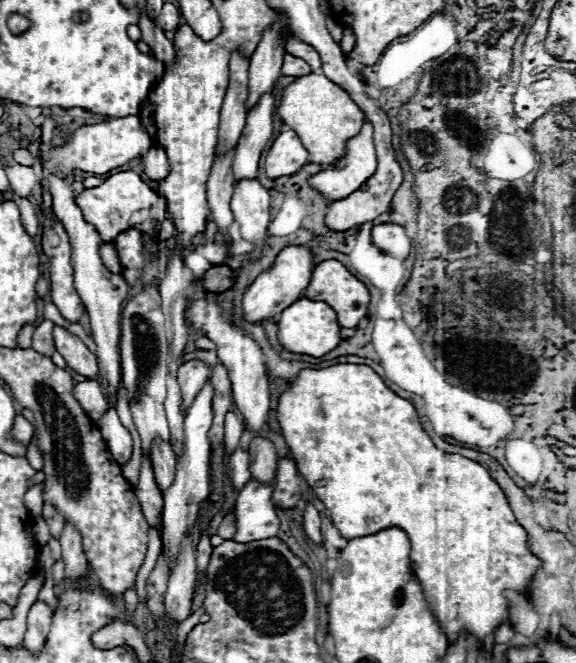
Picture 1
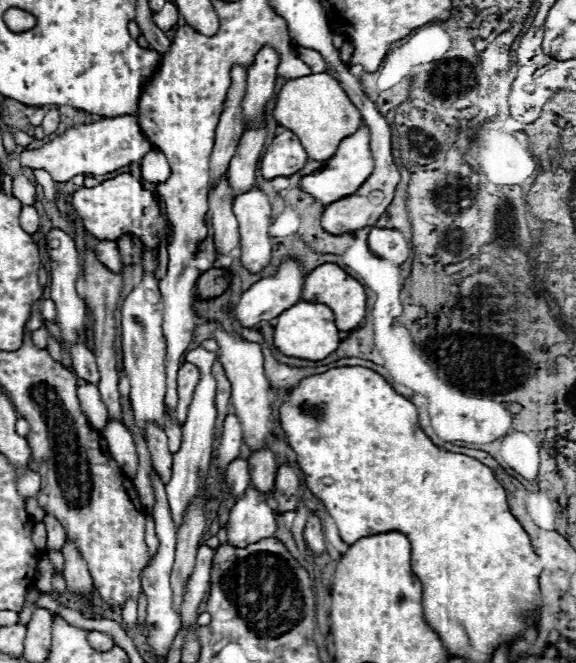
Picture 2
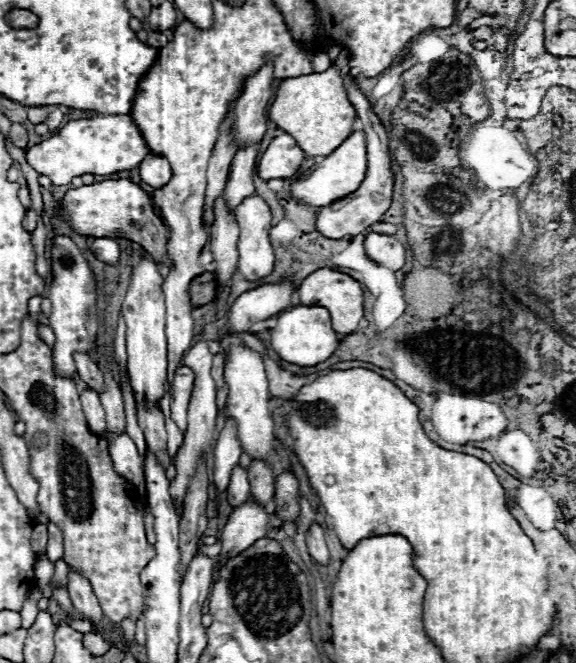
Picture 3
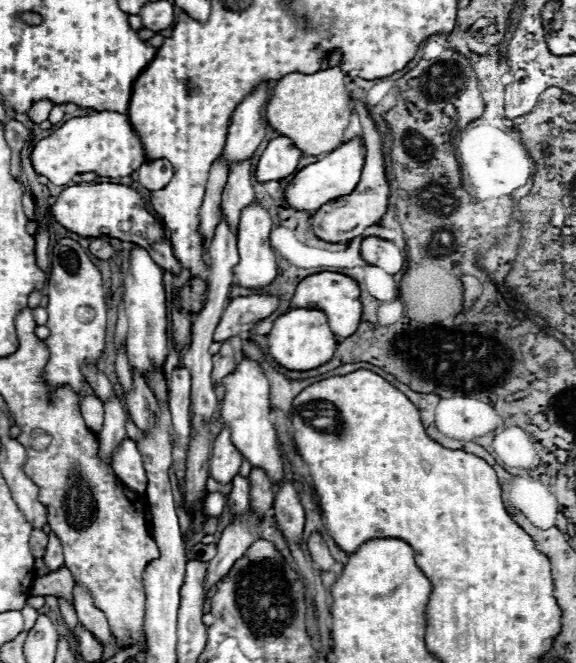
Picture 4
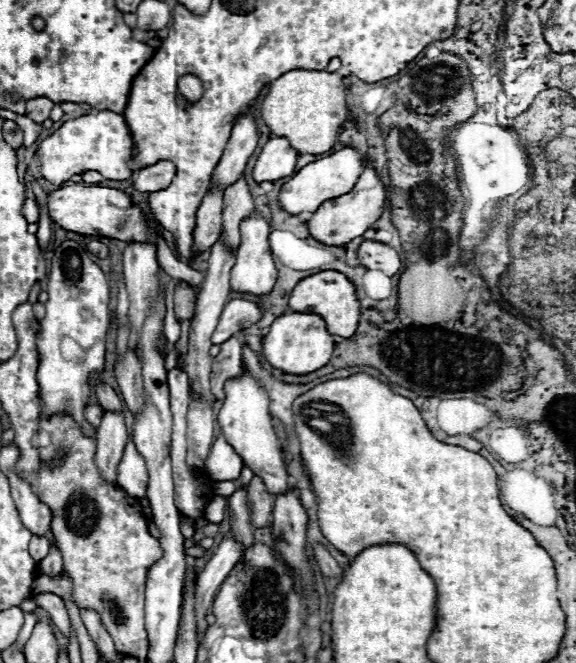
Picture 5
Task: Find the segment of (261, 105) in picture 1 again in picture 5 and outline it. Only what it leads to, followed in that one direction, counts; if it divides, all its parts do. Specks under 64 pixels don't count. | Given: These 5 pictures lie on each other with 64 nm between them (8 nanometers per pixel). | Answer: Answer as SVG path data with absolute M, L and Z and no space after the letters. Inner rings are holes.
M244 178L224 190L224 218L222 218L222 234L224 244L230 250L238 250L240 246L240 222L252 214L254 202Z

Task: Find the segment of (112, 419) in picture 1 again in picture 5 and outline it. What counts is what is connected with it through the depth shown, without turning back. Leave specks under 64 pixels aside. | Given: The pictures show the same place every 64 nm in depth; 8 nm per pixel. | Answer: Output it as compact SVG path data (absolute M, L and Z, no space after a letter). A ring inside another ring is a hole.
M128 442L124 456L118 464L118 486L132 498L144 498L148 486L148 474L142 456L136 452L134 444Z

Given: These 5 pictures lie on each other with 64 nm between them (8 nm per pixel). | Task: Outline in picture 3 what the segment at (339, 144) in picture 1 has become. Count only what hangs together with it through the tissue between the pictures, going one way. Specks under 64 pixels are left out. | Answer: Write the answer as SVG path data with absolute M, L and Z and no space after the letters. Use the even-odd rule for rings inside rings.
M330 66L326 72L284 78L276 90L268 116L280 130L296 138L296 144L306 152L306 156L316 158L332 154L332 150L336 150L350 136L356 110L348 99L340 68Z

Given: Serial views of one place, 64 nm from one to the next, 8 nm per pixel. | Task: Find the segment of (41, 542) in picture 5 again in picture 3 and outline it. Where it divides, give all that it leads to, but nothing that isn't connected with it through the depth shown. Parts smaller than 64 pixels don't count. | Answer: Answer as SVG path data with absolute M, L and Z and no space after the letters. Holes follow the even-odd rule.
M36 524L34 530L32 530L32 550L34 550L36 554L44 554L46 542L48 542L46 526L44 526L44 524Z

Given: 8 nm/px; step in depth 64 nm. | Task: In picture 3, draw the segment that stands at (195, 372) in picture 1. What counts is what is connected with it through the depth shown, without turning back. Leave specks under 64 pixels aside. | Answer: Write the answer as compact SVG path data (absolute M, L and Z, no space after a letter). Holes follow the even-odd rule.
M180 366L172 380L172 420L186 434L186 412L190 402L190 392L194 384L194 372L186 366Z

